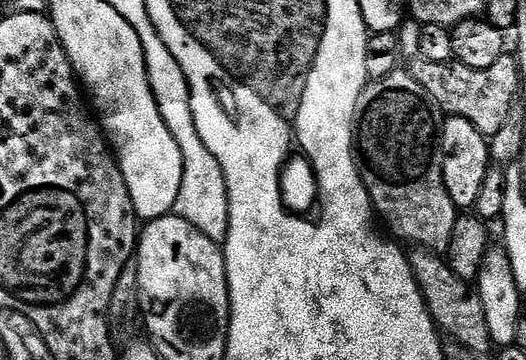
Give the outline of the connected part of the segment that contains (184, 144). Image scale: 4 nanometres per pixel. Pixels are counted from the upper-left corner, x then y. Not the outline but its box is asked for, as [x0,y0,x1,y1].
[143,36,229,245]

